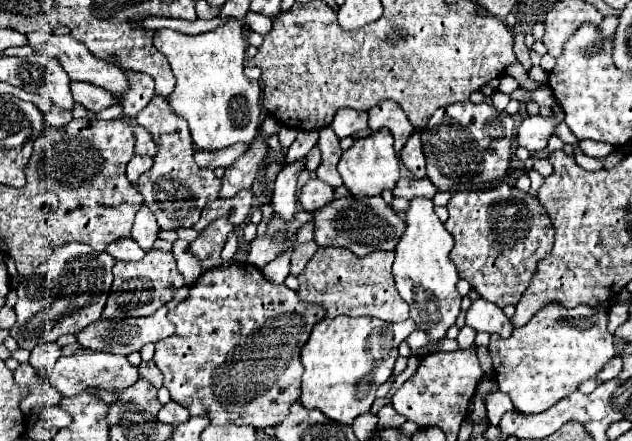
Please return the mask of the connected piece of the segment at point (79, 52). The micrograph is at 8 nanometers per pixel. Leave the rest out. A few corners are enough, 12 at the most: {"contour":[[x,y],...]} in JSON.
{"contour":[[51,35],[39,53],[57,57],[71,81],[129,89],[119,67],[97,59],[71,35]]}

